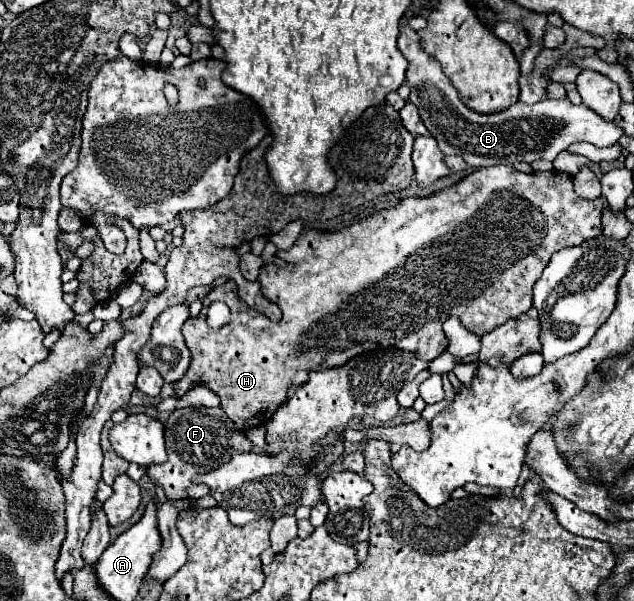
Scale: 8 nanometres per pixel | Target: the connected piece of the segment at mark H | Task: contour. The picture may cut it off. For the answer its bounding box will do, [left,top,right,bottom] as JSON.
[174,166,608,430]

